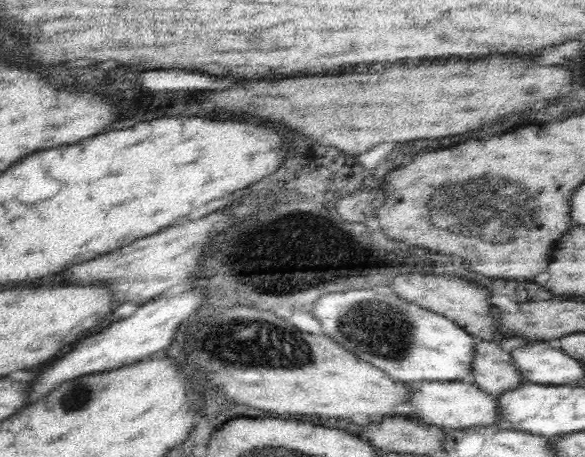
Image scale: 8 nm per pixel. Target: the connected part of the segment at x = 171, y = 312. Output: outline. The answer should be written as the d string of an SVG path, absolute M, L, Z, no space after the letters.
M186 291L180 295L164 295L164 299L160 301L152 301L142 305L132 317L122 319L112 323L110 327L106 327L102 333L96 333L92 337L82 339L68 355L60 357L58 361L54 361L48 369L44 369L30 385L28 389L28 405L36 403L40 397L48 395L50 391L54 391L60 383L64 381L72 381L78 377L106 373L112 369L120 369L120 365L132 365L140 359L150 357L152 353L158 353L162 349L168 347L168 343L174 339L174 333L178 329L178 325L182 321L186 321L188 317L192 317L192 313L198 311L198 307L204 303L198 291Z

